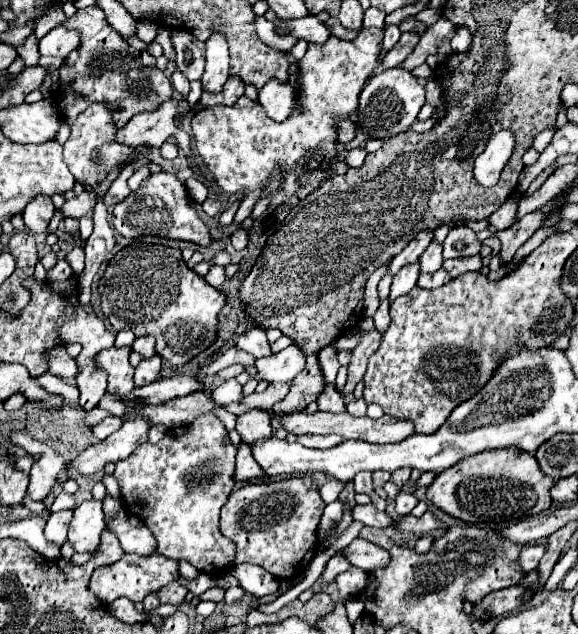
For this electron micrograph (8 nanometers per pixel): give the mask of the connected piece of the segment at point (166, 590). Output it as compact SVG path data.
M170 582L168 586L164 586L158 592L158 598L160 598L160 602L168 602L168 604L178 606L178 604L184 602L186 594L188 594L188 588L186 586L182 586L180 582Z

